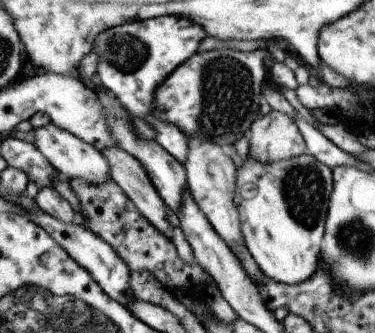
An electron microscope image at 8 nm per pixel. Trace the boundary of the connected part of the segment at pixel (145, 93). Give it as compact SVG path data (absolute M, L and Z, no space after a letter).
M159 17L147 23L128 22L103 31L95 39L94 52L99 55L100 85L114 95L131 115L147 121L157 135L157 141L183 165L189 159L191 139L186 133L165 119L155 115L155 93L175 69L200 52L201 41L209 37L199 25L183 17Z

